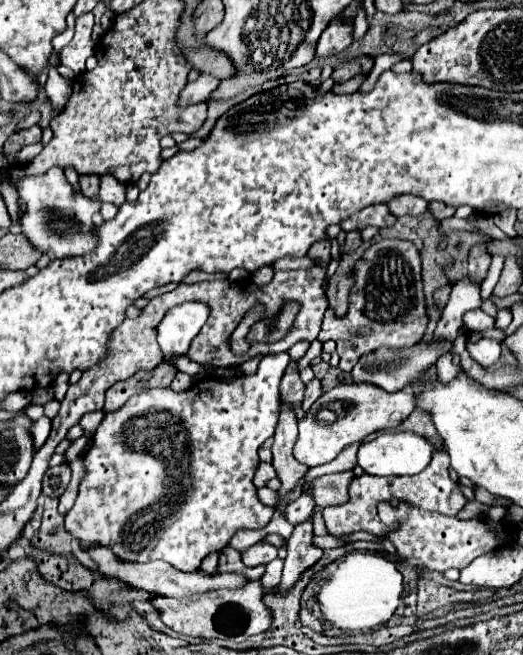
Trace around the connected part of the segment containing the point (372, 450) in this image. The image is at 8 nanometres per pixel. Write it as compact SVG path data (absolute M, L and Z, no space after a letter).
M384 432L378 438L364 442L358 450L358 466L370 476L404 476L422 472L432 458L434 446L412 432Z

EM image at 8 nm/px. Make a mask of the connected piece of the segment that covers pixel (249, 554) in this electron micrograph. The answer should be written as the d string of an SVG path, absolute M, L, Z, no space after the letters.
M254 544L246 550L242 550L242 562L246 566L260 566L260 564L268 564L276 558L276 548L270 546L270 544Z

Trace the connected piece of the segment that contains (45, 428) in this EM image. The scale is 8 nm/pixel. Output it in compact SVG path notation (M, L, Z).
M42 416L40 420L34 420L30 432L32 432L32 440L34 440L34 450L38 450L50 434L50 420L46 416Z

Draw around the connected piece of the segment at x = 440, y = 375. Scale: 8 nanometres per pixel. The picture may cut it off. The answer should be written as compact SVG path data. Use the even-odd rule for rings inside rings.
M440 356L438 364L436 364L436 380L440 380L442 384L448 384L448 380L456 378L456 372L462 372L462 366L456 366L452 362L452 356Z

